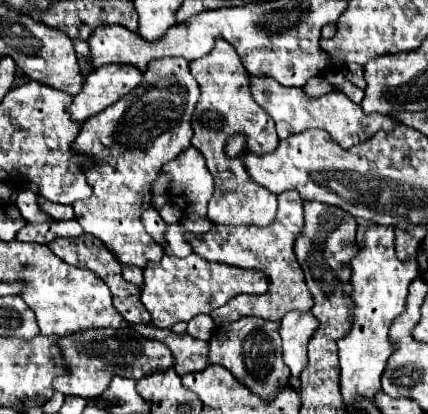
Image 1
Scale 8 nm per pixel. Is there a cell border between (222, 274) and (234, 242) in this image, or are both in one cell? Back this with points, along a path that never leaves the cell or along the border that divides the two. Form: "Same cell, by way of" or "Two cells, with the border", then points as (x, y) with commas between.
Two cells, with the border (193, 253), (211, 262), (261, 271), (269, 280), (269, 289), (264, 294), (241, 294), (236, 298), (231, 298), (227, 304), (210, 313)

